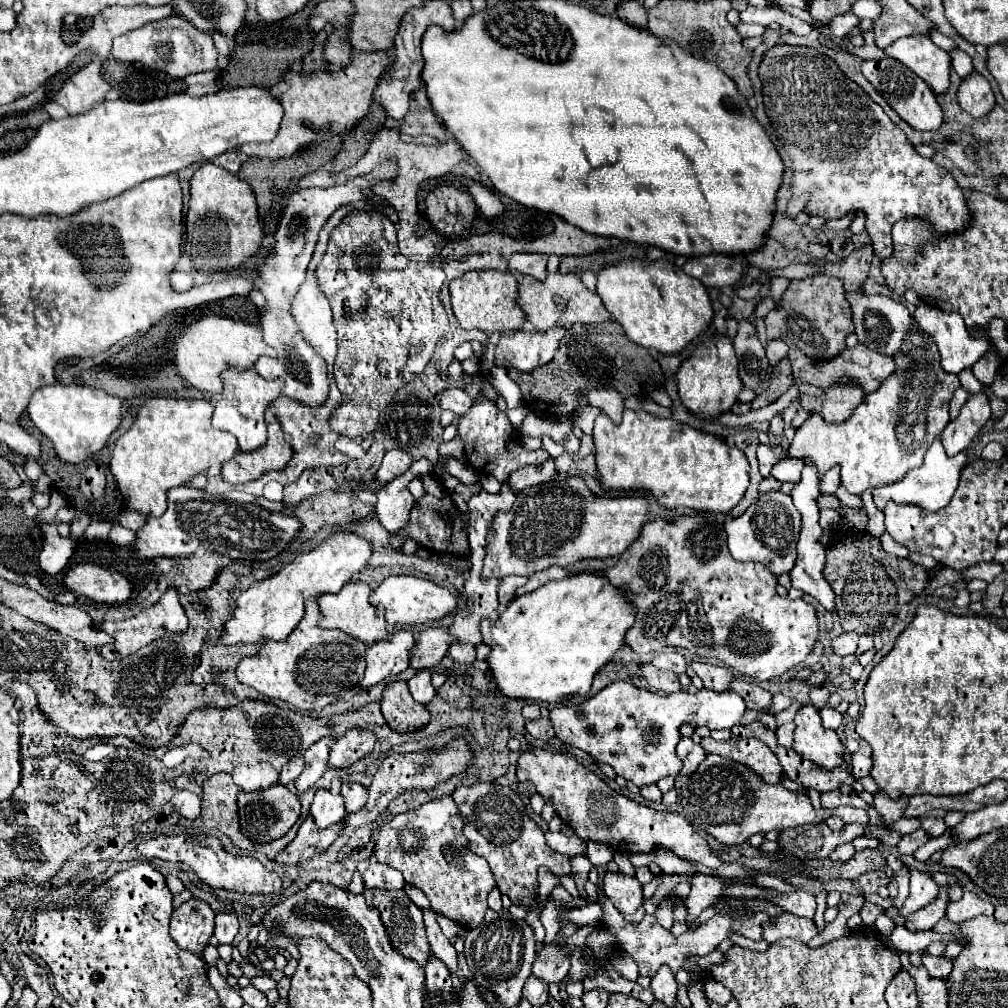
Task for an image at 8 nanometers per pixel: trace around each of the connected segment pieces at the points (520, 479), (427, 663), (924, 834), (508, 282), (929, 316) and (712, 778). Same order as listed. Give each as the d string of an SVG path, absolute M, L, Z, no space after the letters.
M550 457L548 461L544 461L540 465L528 465L528 467L520 469L520 471L514 471L512 473L512 479L508 479L512 491L518 493L524 487L532 487L536 483L546 483L546 481L556 479L558 477L558 471L556 471L556 463L554 461L556 459Z
M444 627L424 629L416 637L416 651L412 655L410 665L414 669L418 669L418 671L438 667L452 643L456 643L456 637L452 637L452 633L448 629L444 629Z
M916 829L914 833L902 837L902 841L898 843L898 853L900 853L900 855L912 855L918 847L922 847L924 843L928 843L930 839L932 839L932 837L930 837L928 831Z
M468 271L462 277L450 281L450 303L452 311L464 329L480 329L484 333L496 333L496 331L510 331L520 329L526 321L524 311L516 305L516 289L518 281L508 271Z
M920 303L918 309L916 309L916 313L914 313L914 317L922 325L922 329L928 331L936 339L938 349L940 349L940 365L948 373L960 373L962 369L972 367L988 351L988 347L990 347L988 337L984 337L984 339L972 339L968 335L966 327L964 327L962 317L956 315L956 313L944 313L940 309L934 309L934 307L928 307L928 305Z
M708 753L696 773L688 777L688 783L680 789L680 805L690 823L702 827L724 845L742 845L754 833L822 823L836 815L834 809L814 809L808 795L764 783L758 773L716 753Z

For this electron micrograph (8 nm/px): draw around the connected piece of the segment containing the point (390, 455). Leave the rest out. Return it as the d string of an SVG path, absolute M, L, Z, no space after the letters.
M392 449L392 451L386 451L384 459L382 459L382 465L376 473L376 481L382 485L382 483L388 483L392 481L394 477L400 477L404 475L412 465L412 455L408 455L406 451L400 451L400 449Z

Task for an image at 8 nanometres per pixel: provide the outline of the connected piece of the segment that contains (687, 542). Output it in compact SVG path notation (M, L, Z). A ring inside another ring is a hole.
M680 515L680 517L674 517L674 519L658 517L658 519L648 521L644 525L644 529L642 529L640 539L636 539L636 543L632 543L632 547L628 547L628 551L624 551L620 555L620 561L612 569L606 569L604 575L610 579L612 585L628 589L628 597L634 601L634 605L638 605L636 621L626 633L626 645L630 645L636 653L660 651L660 649L666 649L666 647L684 647L684 649L692 651L696 657L700 657L702 661L704 659L714 659L714 661L720 661L720 663L724 663L728 667L740 671L742 675L748 675L748 677L758 679L758 681L766 681L766 679L780 677L780 675L792 671L794 667L798 667L800 663L804 663L804 659L812 653L812 649L814 649L814 645L818 641L816 609L810 603L804 603L804 599L792 601L788 597L780 597L776 593L776 585L778 585L776 575L772 575L768 571L768 567L764 567L762 563L754 563L754 561L740 563L740 561L732 559L732 555L730 555L730 551L726 547L726 539L724 539L724 527L722 525L708 525L708 519L702 517L702 515Z

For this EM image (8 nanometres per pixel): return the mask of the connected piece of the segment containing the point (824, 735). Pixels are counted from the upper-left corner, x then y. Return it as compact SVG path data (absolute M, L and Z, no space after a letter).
M804 705L796 713L794 723L796 723L794 731L796 753L824 769L834 769L844 763L844 745L840 743L836 731L822 727L820 711L814 705Z

